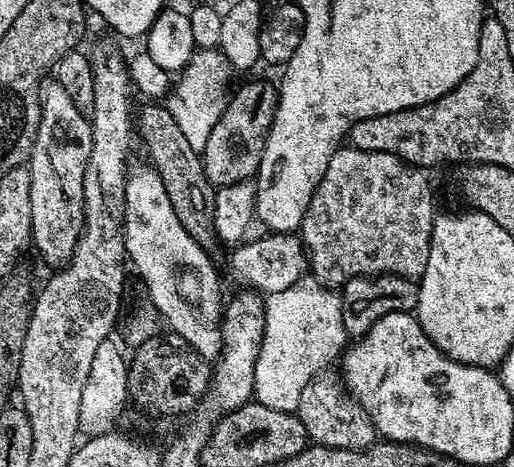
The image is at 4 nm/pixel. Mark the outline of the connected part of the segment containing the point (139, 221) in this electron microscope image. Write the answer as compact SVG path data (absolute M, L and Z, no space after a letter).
M132 164L127 171L124 203L123 242L126 260L139 272L147 297L156 314L167 320L178 340L198 357L214 359L221 351L221 314L224 298L219 298L219 277L208 250L199 245L181 226L170 206L161 177L150 164Z

